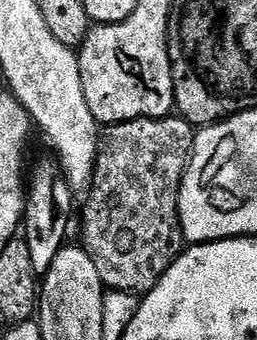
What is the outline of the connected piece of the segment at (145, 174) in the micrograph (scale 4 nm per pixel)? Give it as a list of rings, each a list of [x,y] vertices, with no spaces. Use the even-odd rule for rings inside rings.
[[[170,114],[162,116],[160,120],[124,120],[122,124],[115,124],[104,129],[103,135],[100,137],[100,144],[98,146],[98,157],[95,158],[93,180],[90,182],[87,189],[87,195],[84,197],[85,209],[80,209],[79,220],[81,216],[81,240],[79,240],[80,247],[84,248],[86,254],[91,258],[91,262],[95,262],[95,270],[99,270],[101,280],[105,283],[108,289],[114,292],[136,292],[138,294],[144,294],[151,291],[156,284],[163,278],[163,274],[168,270],[170,266],[177,260],[177,257],[181,255],[183,251],[183,245],[185,244],[185,236],[181,232],[181,219],[179,218],[179,194],[181,193],[181,183],[185,177],[185,169],[189,167],[189,158],[193,154],[193,137],[195,135],[194,125],[189,124],[186,120],[182,120],[180,115]]]

